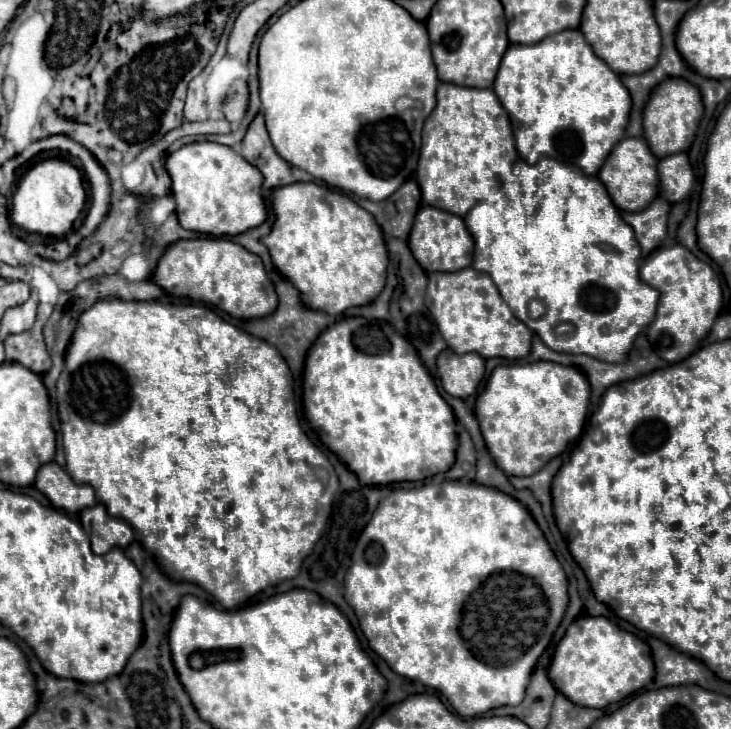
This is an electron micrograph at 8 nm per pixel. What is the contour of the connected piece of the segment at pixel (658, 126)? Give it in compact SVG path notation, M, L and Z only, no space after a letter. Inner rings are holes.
M668 78L664 84L654 88L646 108L644 108L644 138L652 148L654 156L664 158L676 152L684 152L694 142L698 122L704 114L704 104L700 90L684 78Z

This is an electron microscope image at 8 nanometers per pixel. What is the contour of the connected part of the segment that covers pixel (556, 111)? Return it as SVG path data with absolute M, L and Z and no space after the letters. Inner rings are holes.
M564 30L560 34L546 36L544 40L530 46L510 44L500 64L494 82L494 92L510 114L516 136L516 148L526 162L536 164L536 156L552 156L554 160L560 160L564 164L578 166L590 176L600 170L606 156L618 142L618 136L620 140L624 138L632 108L628 88L622 84L620 76L612 72L608 64L592 52L590 44L586 42L580 30Z

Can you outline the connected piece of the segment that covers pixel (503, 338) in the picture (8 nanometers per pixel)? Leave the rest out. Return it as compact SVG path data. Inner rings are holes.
M472 266L458 272L432 272L426 290L426 306L454 352L476 352L484 358L500 356L512 360L524 358L530 352L532 330L510 312L486 272L478 272Z

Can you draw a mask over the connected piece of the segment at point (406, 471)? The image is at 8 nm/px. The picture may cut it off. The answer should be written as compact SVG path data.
M344 318L336 324L332 324L330 328L326 328L318 340L312 344L312 348L308 350L306 356L306 366L304 366L304 412L306 418L310 422L310 426L318 432L320 440L326 442L326 446L336 452L346 464L348 468L358 476L358 480L362 484L368 486L384 486L390 482L402 482L402 480L426 480L434 474L446 472L454 460L456 460L456 448L458 448L458 434L456 434L456 418L452 414L452 408L446 404L446 400L440 396L432 376L428 374L428 370L422 366L420 356L416 352L416 348L412 348L412 344L408 344L408 340L404 336L400 336L388 322L384 320L368 320L368 318Z

